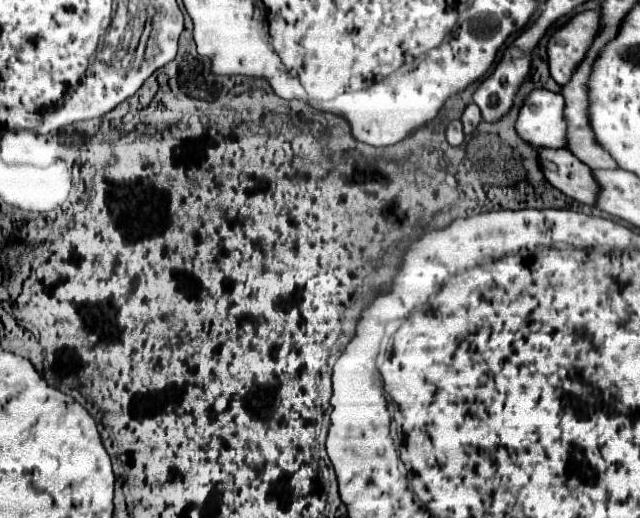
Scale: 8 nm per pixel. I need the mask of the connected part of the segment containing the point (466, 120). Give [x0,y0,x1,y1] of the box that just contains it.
[462,103,482,135]

